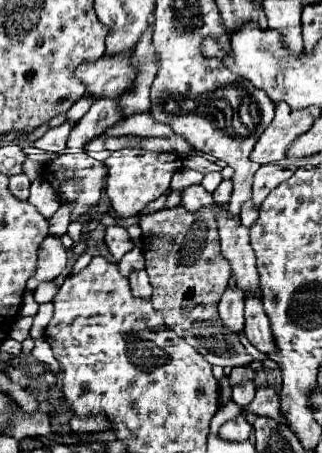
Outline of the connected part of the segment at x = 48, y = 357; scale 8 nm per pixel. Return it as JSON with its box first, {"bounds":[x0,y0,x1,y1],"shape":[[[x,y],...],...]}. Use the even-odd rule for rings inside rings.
{"bounds":[31,337,61,375],"shape":[[[45,337],[35,339],[35,346],[31,354],[39,362],[47,364],[47,367],[53,371],[55,375],[59,375],[61,372],[60,365],[55,360],[51,346],[46,340]]]}

